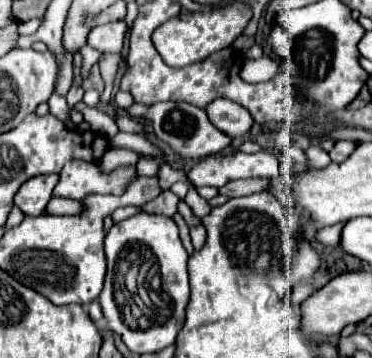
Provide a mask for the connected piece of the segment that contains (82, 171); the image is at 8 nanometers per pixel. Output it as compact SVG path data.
M69 161L55 185L53 195L63 199L83 201L87 195L123 195L125 189L137 179L135 165L123 165L111 173L103 173L99 165L85 161Z

